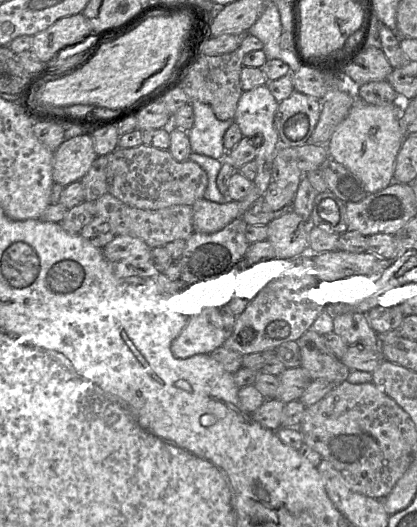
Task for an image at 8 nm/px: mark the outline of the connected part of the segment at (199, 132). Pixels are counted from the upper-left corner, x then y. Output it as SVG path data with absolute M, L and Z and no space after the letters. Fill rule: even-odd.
M190 100L194 124L188 131L191 150L214 159L222 160L227 154L223 137L234 119L219 120L212 108L197 100Z

